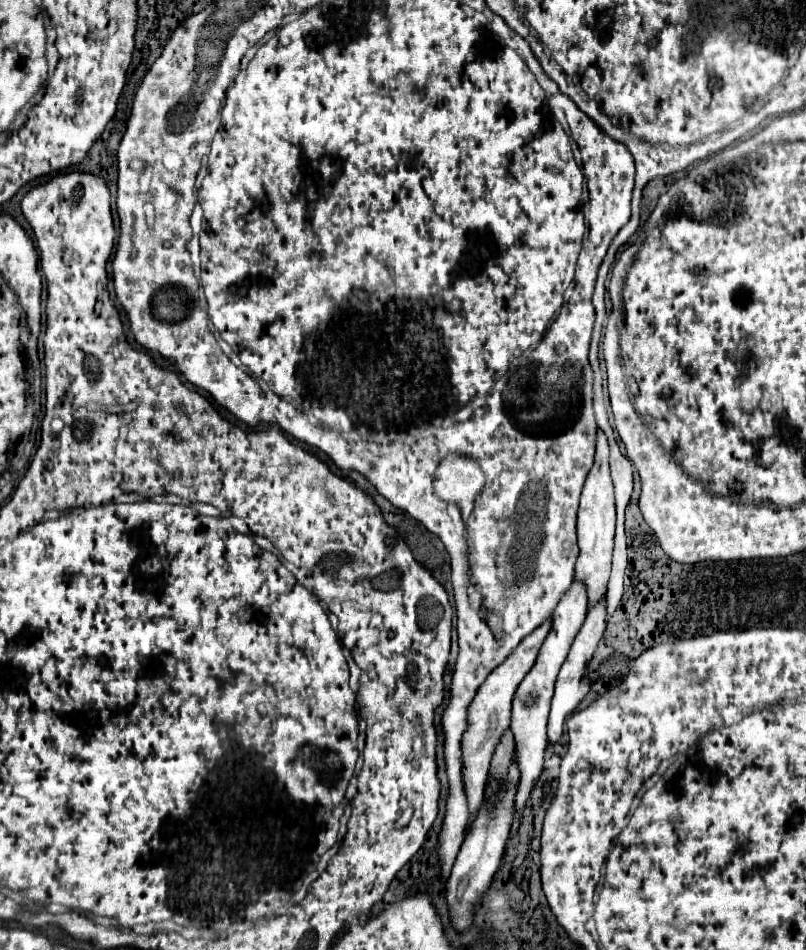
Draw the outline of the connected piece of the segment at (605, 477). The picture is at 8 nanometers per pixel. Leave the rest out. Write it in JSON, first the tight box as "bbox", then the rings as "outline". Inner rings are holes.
{"bbox":[576,430,614,604],"outline":[[[598,430],[596,434],[596,458],[594,466],[588,472],[582,496],[580,496],[580,510],[578,510],[578,546],[580,556],[576,562],[576,580],[588,586],[588,600],[594,604],[602,598],[608,586],[610,576],[610,560],[612,560],[612,546],[614,546],[614,488],[608,470],[608,440]]]}

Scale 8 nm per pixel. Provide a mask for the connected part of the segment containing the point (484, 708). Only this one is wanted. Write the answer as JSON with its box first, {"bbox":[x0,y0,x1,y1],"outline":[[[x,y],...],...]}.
{"bbox":[462,618,552,822],"outline":[[[552,618],[546,620],[546,624],[538,626],[526,640],[518,644],[518,648],[486,678],[486,682],[480,686],[476,698],[470,704],[468,720],[470,726],[462,738],[462,752],[464,752],[464,782],[466,782],[466,796],[468,796],[468,808],[470,808],[470,822],[476,816],[476,810],[482,804],[484,796],[484,784],[488,778],[490,760],[494,756],[494,748],[498,746],[498,740],[504,736],[504,732],[510,728],[510,712],[512,712],[512,698],[524,676],[532,670],[536,656],[540,652],[542,642],[546,640],[548,632],[552,628]]]}

